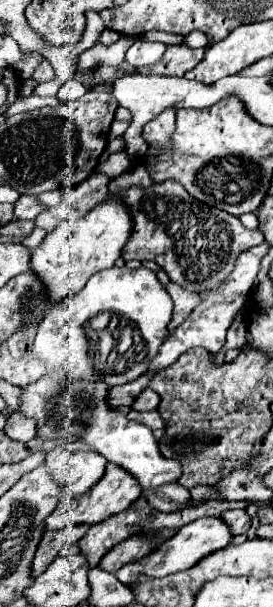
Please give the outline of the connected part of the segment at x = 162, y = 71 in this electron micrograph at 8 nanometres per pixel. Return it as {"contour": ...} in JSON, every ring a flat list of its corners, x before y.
{"contour":[[185,44,181,46,167,46,163,58,151,66,141,66,141,68,119,68,109,82,113,82,115,78,123,78,123,74,159,74,159,76,185,76,185,72,193,70,201,60,203,60,205,48,193,50]]}

